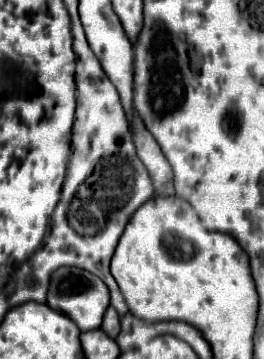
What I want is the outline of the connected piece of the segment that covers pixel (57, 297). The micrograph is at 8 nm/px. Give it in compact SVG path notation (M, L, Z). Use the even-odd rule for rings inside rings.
M58 268L52 274L50 288L48 288L48 306L72 318L82 332L96 330L102 324L102 316L110 306L110 292L108 286L94 274L78 268ZM80 276L80 280L78 280Z

